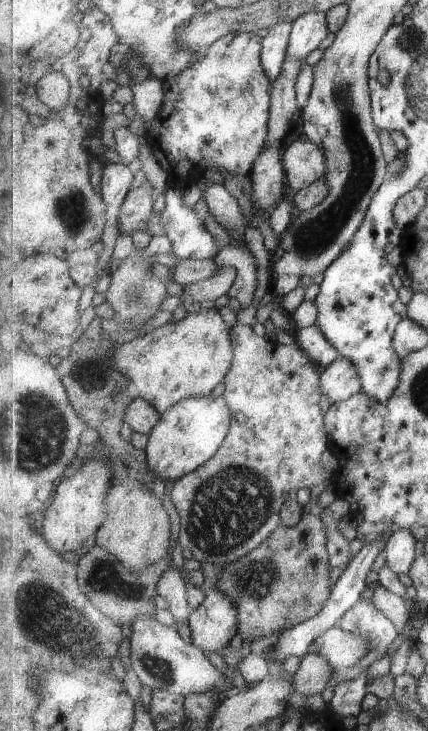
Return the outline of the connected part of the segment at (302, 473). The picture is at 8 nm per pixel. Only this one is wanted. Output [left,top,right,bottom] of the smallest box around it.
[170,324,331,567]

